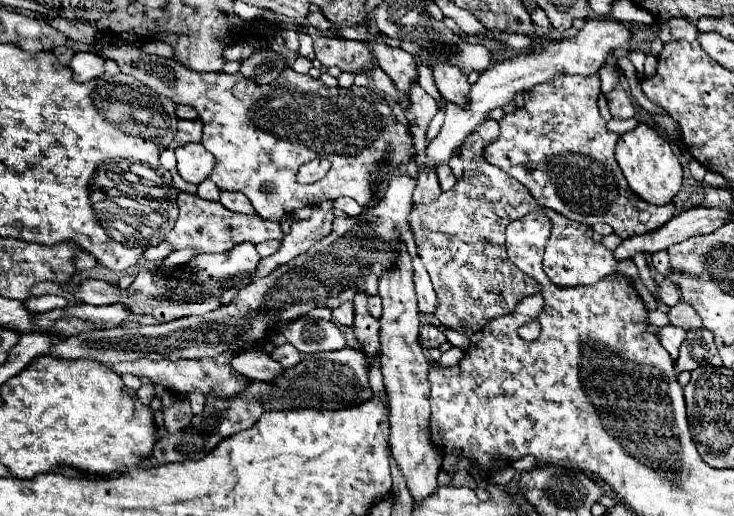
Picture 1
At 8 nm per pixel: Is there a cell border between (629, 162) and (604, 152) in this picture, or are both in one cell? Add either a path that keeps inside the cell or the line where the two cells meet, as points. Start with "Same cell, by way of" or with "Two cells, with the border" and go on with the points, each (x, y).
Two cells, with the border (620, 135), (620, 139), (616, 144), (615, 157), (629, 189), (641, 201), (649, 202), (649, 205), (665, 206), (673, 203)

